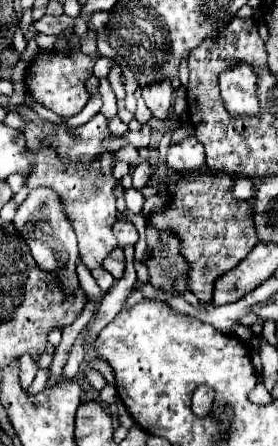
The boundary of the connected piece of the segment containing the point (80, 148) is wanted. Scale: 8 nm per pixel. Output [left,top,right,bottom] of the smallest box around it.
[21,113,151,269]

